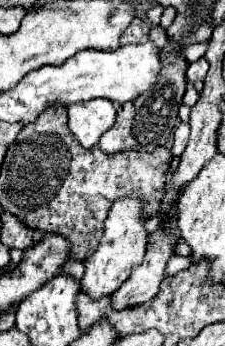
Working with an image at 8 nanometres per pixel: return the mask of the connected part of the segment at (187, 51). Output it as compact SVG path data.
M195 43L195 45L183 45L181 47L181 51L183 50L183 55L187 57L187 61L189 63L193 63L193 61L199 61L203 55L205 55L205 51L207 51L207 43Z

